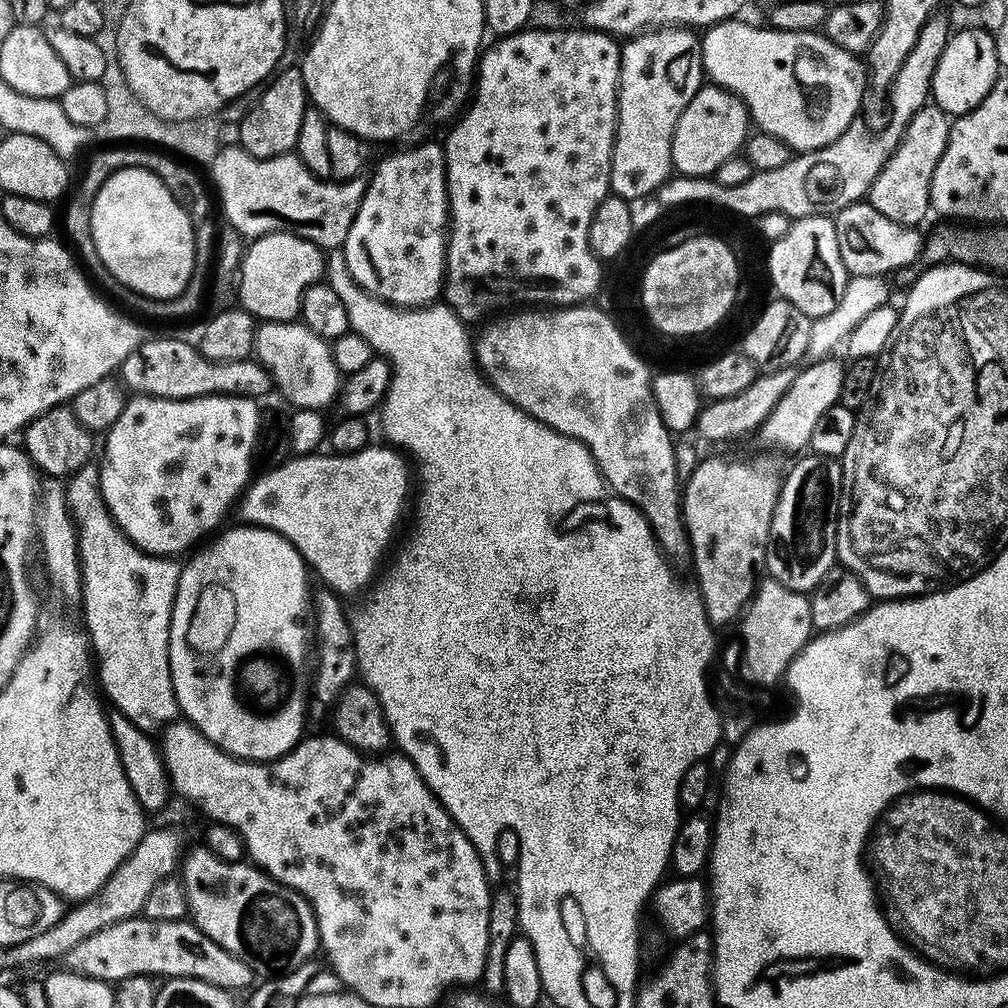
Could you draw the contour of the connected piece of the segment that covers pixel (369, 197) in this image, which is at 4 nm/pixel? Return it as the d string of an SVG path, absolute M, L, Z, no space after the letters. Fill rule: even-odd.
M439 143L420 144L409 152L396 152L388 156L376 168L372 177L367 177L364 197L358 206L358 214L350 226L350 234L346 234L342 245L342 251L346 258L346 266L354 278L354 282L365 288L371 296L377 296L388 304L394 304L398 308L422 308L431 305L441 299L444 290L444 255L448 249L448 187L446 186L446 166L444 165L444 150Z

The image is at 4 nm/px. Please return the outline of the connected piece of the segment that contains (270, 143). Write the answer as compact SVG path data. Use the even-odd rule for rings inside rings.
M299 67L277 71L267 81L264 93L256 100L256 105L239 121L241 140L239 147L259 160L269 160L275 156L287 156L298 142L298 129L302 126L302 114L310 107L308 91L304 85L304 74Z

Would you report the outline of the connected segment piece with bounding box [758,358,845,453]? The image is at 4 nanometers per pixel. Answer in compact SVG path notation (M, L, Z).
M825 358L809 363L807 366L809 368L801 367L797 371L790 390L782 394L782 402L774 406L772 413L764 419L758 429L758 437L760 436L761 442L768 448L785 448L788 452L797 451L796 453L807 449L810 433L814 431L818 417L825 410L830 410L830 406L834 406L840 399L845 365L839 364L836 358Z

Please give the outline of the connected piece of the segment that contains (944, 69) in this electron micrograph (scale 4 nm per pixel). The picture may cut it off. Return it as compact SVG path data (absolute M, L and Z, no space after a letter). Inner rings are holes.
M980 28L953 31L932 75L931 99L937 108L941 108L952 118L973 112L988 97L1001 72L996 53L996 37L991 31L983 32Z

